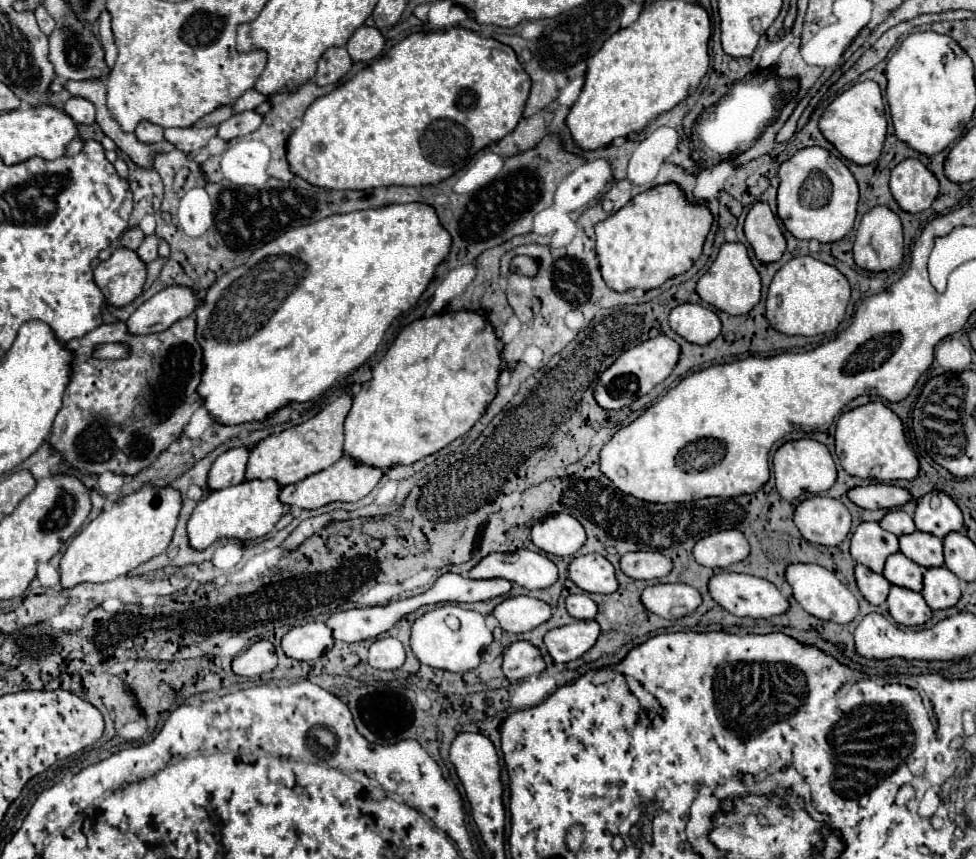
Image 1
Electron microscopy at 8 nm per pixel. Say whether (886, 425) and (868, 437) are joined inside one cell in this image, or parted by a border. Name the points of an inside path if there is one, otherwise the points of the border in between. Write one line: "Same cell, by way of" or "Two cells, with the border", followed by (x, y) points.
Same cell, by way of (875, 427)

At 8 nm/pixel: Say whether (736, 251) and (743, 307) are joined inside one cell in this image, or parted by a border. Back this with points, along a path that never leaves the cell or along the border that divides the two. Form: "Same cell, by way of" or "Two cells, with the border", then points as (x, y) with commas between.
Same cell, by way of (742, 270)

